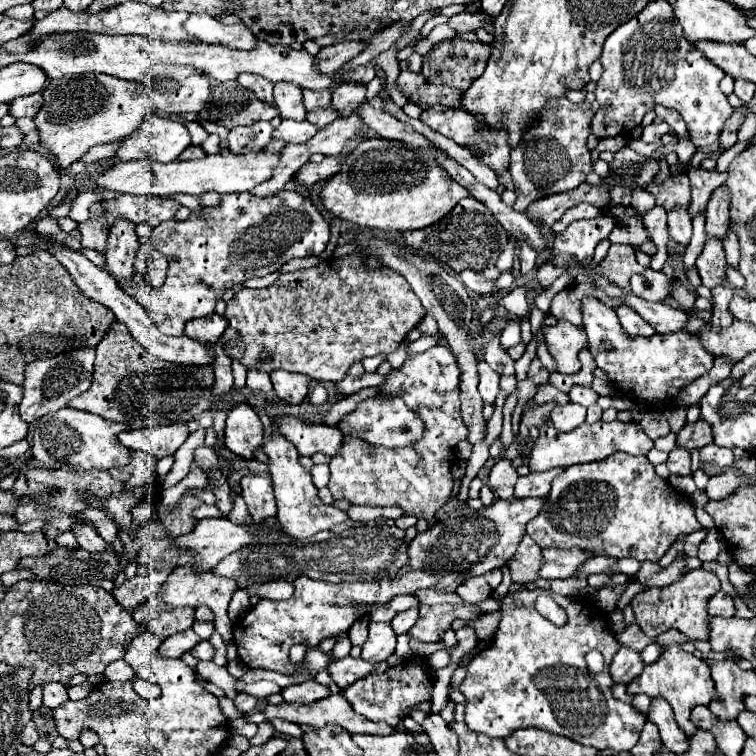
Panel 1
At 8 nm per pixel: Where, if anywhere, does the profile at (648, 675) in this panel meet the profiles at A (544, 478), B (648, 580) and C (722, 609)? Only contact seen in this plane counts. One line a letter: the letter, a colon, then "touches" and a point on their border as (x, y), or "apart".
A: apart
B: apart
C: apart

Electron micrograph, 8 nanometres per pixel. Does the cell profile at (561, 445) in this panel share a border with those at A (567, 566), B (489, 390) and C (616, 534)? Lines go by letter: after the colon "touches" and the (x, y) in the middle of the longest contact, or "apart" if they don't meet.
A: apart
B: apart
C: touches (606, 458)

